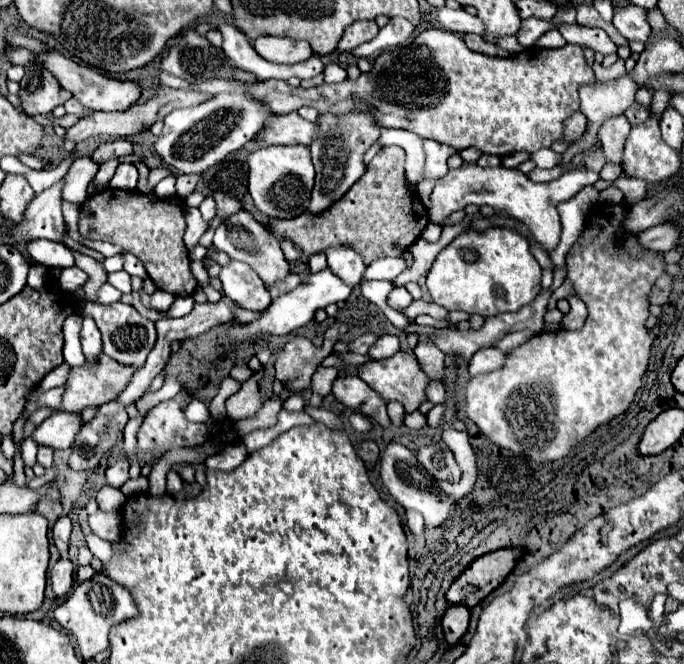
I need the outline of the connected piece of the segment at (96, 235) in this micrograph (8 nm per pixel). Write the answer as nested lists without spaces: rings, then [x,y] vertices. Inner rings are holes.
[[[105,188],[83,204],[79,216],[79,232],[83,238],[103,240],[121,246],[135,254],[159,290],[173,296],[187,296],[197,288],[197,280],[189,270],[189,256],[183,244],[185,212],[177,198],[151,202],[139,190],[113,190]]]

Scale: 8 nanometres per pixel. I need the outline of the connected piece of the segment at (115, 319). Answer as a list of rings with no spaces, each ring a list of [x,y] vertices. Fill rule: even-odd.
[[[79,302],[79,314],[81,316],[91,316],[97,322],[97,328],[103,334],[103,352],[117,360],[123,366],[133,366],[135,370],[141,370],[145,366],[147,354],[153,350],[157,342],[157,330],[155,324],[147,318],[143,318],[133,306],[115,302],[115,304],[95,304],[95,302]]]

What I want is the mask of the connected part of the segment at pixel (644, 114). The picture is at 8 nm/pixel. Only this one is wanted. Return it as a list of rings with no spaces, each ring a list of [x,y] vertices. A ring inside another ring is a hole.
[[[633,102],[627,110],[625,110],[625,116],[629,118],[629,122],[631,124],[641,124],[643,120],[647,120],[649,118],[649,108],[647,106],[643,106],[643,104],[639,104],[639,102]]]

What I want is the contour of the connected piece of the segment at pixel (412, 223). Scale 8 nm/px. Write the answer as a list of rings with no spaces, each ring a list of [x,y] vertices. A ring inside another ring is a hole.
[[[381,148],[367,166],[367,172],[355,182],[347,196],[335,204],[335,208],[331,208],[331,212],[323,212],[323,216],[301,214],[291,220],[271,220],[271,232],[279,238],[293,240],[303,248],[305,254],[317,254],[329,246],[349,242],[353,248],[363,252],[367,264],[377,258],[403,252],[421,236],[429,222],[427,210],[405,184],[403,162],[403,148]]]

